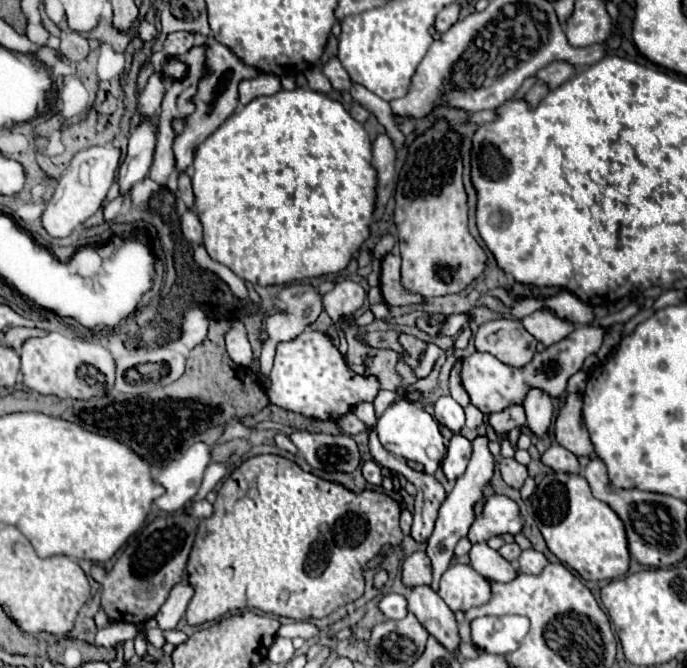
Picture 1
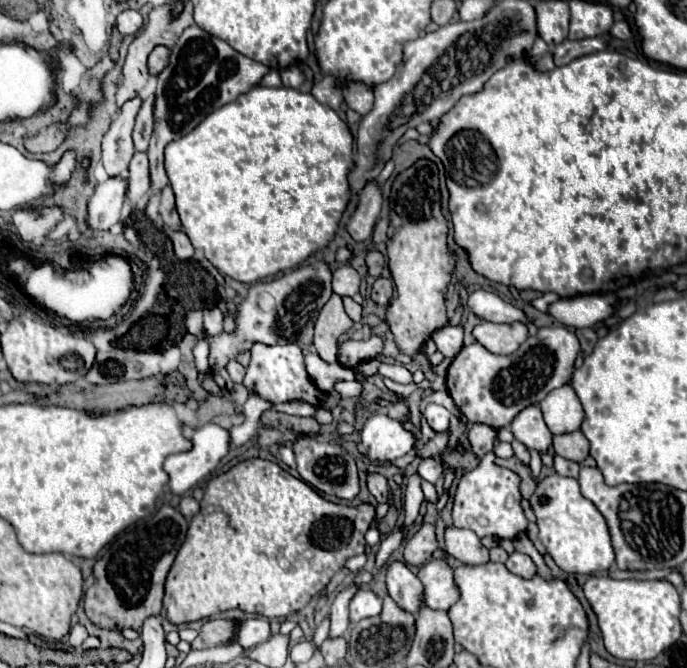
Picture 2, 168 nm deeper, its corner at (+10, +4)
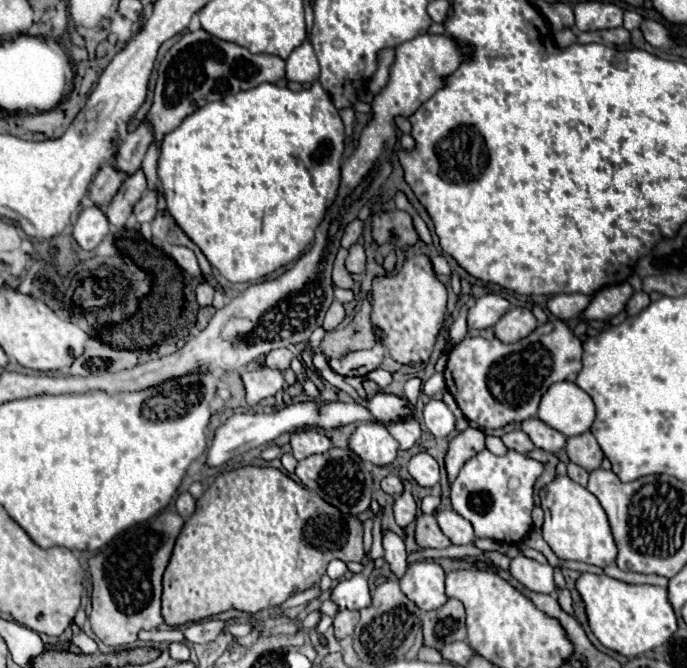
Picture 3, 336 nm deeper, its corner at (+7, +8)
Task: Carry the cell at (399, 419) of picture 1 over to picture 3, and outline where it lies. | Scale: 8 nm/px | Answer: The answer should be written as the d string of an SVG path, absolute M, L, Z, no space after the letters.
M364 422L358 424L356 432L352 434L350 450L376 466L388 466L396 458L398 442L380 422Z

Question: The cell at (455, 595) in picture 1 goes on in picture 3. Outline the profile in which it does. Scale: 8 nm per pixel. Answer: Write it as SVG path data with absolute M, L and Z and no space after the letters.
M416 562L400 580L402 592L422 610L438 610L448 602L444 588L446 572L436 562Z

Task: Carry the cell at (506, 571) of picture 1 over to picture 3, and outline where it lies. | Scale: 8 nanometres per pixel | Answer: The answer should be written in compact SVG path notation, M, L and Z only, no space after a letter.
M440 510L438 512L438 526L448 536L448 540L456 546L476 542L472 524L466 518L462 518L460 514L456 514L454 510Z

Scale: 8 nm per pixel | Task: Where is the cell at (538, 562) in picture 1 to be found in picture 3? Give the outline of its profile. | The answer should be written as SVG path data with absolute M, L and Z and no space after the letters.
M518 554L512 558L508 572L528 590L532 592L542 592L542 594L552 594L556 584L552 578L552 566L550 564L540 564L524 554Z

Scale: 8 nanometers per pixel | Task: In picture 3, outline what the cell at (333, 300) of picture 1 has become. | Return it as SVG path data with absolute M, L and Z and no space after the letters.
M354 244L350 248L350 254L346 258L346 270L350 274L362 274L366 270L366 256L364 256L364 248L360 244Z

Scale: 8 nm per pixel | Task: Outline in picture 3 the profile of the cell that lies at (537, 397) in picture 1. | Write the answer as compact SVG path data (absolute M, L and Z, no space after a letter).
M540 418L524 420L522 430L530 436L530 440L534 442L536 448L542 448L546 452L556 452L556 450L564 448L564 444L566 444L566 436L560 434L558 430L550 428L548 424L544 424Z

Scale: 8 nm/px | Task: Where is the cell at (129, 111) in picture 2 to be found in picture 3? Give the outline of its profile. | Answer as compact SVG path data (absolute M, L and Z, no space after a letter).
M106 164L104 168L100 168L100 172L92 182L92 192L90 192L92 202L98 206L104 206L106 202L110 202L122 182L124 182L124 176L120 176L120 172L112 168L112 164Z

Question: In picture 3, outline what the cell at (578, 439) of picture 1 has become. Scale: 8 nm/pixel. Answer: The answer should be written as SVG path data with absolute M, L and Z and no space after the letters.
M584 432L584 434L568 438L566 454L568 454L570 462L586 468L588 472L600 468L600 462L604 458L604 454L602 454L596 438L592 436L592 432Z

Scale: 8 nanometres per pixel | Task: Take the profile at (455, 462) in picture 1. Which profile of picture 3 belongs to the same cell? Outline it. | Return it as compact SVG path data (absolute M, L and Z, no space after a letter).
M426 452L416 454L416 456L410 460L408 472L412 474L412 478L414 478L420 486L426 486L426 488L438 484L438 480L440 480L438 462L436 462L430 454L426 454Z

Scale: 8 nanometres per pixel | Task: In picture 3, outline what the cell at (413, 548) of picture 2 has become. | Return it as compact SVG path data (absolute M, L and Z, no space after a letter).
M420 514L416 518L414 538L420 548L448 548L450 546L450 540L444 536L444 532L440 530L432 514Z

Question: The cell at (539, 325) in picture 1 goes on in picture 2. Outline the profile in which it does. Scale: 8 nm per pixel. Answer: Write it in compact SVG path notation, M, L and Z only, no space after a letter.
M477 290L469 296L467 300L469 308L475 312L477 318L481 320L491 320L491 322L525 322L525 314L521 310L517 310L515 306L507 304L505 300L501 300L497 294L491 294L487 290Z

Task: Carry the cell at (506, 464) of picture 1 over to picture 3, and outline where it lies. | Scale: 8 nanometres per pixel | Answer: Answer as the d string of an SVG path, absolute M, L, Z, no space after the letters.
M540 448L528 452L526 456L528 456L528 458L534 458L534 460L540 460L540 462L544 464L544 472L542 472L542 476L540 476L538 482L536 482L536 492L538 492L542 486L546 486L550 480L554 480L558 458L556 458L552 452L544 452L544 450L540 450Z

